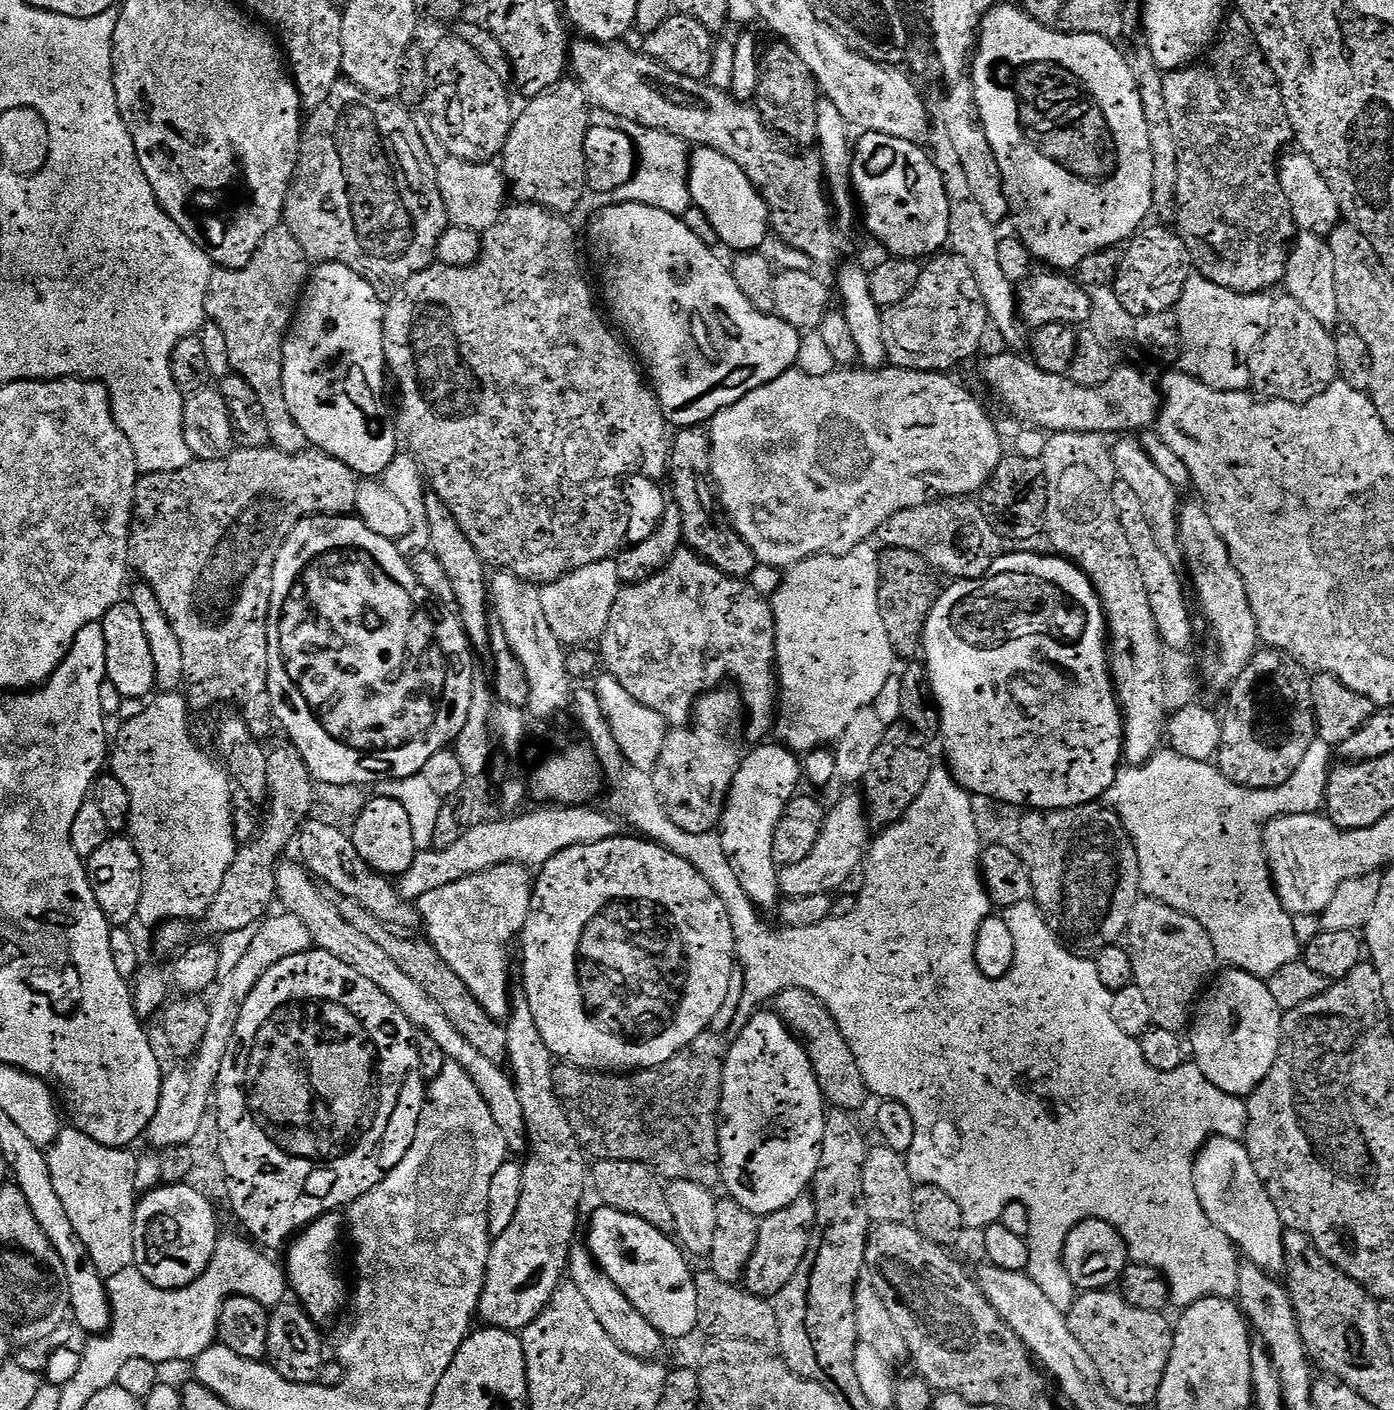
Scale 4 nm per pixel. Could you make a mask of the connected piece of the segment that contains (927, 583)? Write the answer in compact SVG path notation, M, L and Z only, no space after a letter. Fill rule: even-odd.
M885 547L880 557L880 613L886 626L886 634L890 638L892 648L897 657L904 658L912 651L917 651L921 643L921 632L928 611L938 595L938 587L932 581L933 573L921 556L915 556L910 550ZM884 551L884 552L883 552ZM932 575L932 576L931 576Z

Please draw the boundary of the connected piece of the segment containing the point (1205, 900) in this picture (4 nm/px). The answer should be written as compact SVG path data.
M1161 750L1154 753L1144 764L1128 766L1120 770L1113 783L1116 786L1116 792L1112 792L1112 796L1116 796L1116 800L1120 800L1120 808L1124 808L1124 817L1120 820L1128 820L1125 831L1132 828L1132 833L1128 835L1132 845L1140 844L1140 849L1137 850L1138 866L1140 867L1140 892L1149 900L1155 900L1160 896L1159 904L1163 904L1166 900L1168 900L1166 906L1172 907L1173 904L1176 904L1174 910L1179 912L1183 908L1188 908L1185 913L1187 916L1192 912L1196 912L1194 919L1206 930L1208 937L1211 939L1216 936L1216 940L1212 944L1220 944L1220 950L1216 953L1217 957L1224 952L1219 959L1223 960L1224 957L1228 956L1228 959L1223 962L1225 965L1242 972L1247 972L1249 968L1252 968L1252 971L1249 972L1251 976L1261 978L1273 976L1278 970L1282 970L1282 966L1297 963L1302 952L1302 940L1296 937L1297 921L1284 909L1284 904L1280 901L1280 893L1274 883L1261 836L1261 827L1265 821L1272 820L1276 816L1288 815L1288 804L1292 804L1292 800L1296 800L1296 808L1292 808L1292 815L1302 814L1300 808L1308 808L1308 804L1312 804L1312 788L1304 788L1304 792L1300 792L1300 788L1296 788L1296 780L1291 777L1289 777L1289 780L1292 784L1285 781L1288 788L1284 788L1284 792L1280 792L1280 796L1272 796L1272 788L1268 788L1268 796L1256 796L1258 789L1248 789L1235 785L1234 782L1224 777L1215 763L1192 761L1190 758L1180 756L1173 750Z

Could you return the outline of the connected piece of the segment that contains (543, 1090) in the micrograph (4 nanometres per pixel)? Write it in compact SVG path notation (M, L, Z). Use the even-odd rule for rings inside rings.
M522 990L511 993L510 1015L506 1020L506 1027L510 1075L516 1081L518 1102L522 1102L522 1114L528 1127L526 1144L532 1147L532 1157L522 1164L524 1174L522 1196L518 1198L518 1210L514 1213L514 1222L510 1222L510 1226L506 1226L506 1230L502 1230L502 1234L493 1239L492 1249L488 1251L488 1269L484 1275L484 1289L480 1295L478 1312L482 1320L484 1316L485 1325L519 1333L542 1314L554 1290L565 1279L568 1271L568 1252L572 1249L574 1243L572 1235L576 1232L576 1211L580 1208L584 1188L586 1192L586 1164L584 1168L586 1156L580 1149L574 1130L570 1130L566 1110L556 1097L552 1081L554 1057L546 1042L542 1042L542 1034L530 1010L528 995Z

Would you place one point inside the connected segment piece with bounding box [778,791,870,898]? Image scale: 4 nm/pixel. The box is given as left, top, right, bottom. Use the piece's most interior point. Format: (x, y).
(843, 842)

